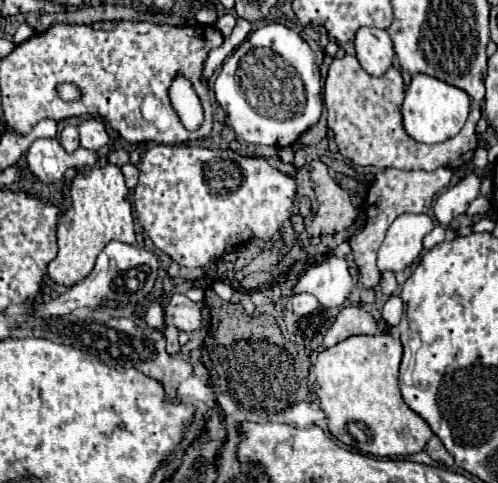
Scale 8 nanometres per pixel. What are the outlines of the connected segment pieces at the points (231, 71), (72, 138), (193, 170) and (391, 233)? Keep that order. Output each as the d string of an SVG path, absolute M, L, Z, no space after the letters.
M264 25L250 33L222 63L222 71L214 81L214 95L220 107L226 111L228 123L236 135L254 145L288 147L296 143L302 133L314 127L322 115L322 85L316 55L300 35L284 25Z
M66 125L60 135L58 135L58 141L60 145L66 149L66 153L74 153L78 147L80 147L80 141L78 141L78 129L74 125Z
M150 145L138 163L142 175L134 189L136 219L146 237L176 263L204 267L222 257L228 247L244 245L252 237L272 239L290 219L296 181L274 169L266 159L246 159L230 149L204 149L190 145Z
M424 213L420 215L400 215L388 229L386 239L378 251L378 269L402 273L410 267L422 253L422 239L434 227L432 219Z

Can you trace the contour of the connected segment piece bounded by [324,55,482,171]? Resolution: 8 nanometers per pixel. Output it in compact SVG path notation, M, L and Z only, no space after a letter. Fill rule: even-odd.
M344 55L342 59L334 59L324 83L324 105L328 111L328 127L334 131L336 143L338 143L338 151L342 157L350 159L354 165L364 165L364 167L376 167L376 169L386 169L386 167L394 167L394 169L402 169L402 171L434 171L440 167L448 167L448 169L456 169L466 165L468 161L472 161L474 151L478 147L478 139L476 139L476 123L482 117L480 109L472 107L466 125L462 127L462 131L438 145L424 145L424 143L416 143L408 137L408 133L402 127L402 115L400 115L400 105L404 101L404 81L402 75L392 67L388 69L382 77L372 77L368 75L356 57L352 55Z

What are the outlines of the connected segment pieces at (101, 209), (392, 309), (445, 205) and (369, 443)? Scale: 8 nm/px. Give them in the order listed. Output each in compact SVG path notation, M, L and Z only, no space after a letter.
M106 163L104 167L92 167L80 173L72 183L72 207L60 215L58 221L58 255L48 263L48 275L54 283L72 287L90 275L96 255L110 241L136 243L132 205L128 199L128 187L124 183L118 165Z
M392 295L392 297L386 301L384 309L382 309L382 317L386 319L386 323L388 323L388 325L392 325L392 327L394 327L394 325L398 325L398 323L400 323L402 311L404 311L402 299L400 299L400 297L396 297L396 295Z
M468 175L464 177L458 185L450 187L444 195L440 195L436 199L434 205L434 217L438 219L440 225L446 227L446 241L452 241L456 237L456 233L450 229L450 223L454 217L466 213L468 205L478 197L480 193L480 179L476 175Z
M388 333L348 337L318 355L310 367L310 379L314 379L314 391L326 413L328 429L338 441L374 457L406 457L426 447L434 433L400 395L400 361L402 343Z

